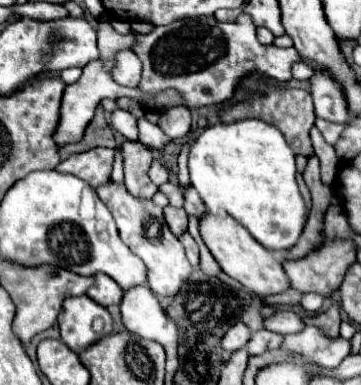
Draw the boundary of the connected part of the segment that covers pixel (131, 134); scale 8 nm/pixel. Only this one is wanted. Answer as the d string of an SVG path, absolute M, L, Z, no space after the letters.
M125 110L111 112L111 126L123 134L127 140L137 140L137 120Z

